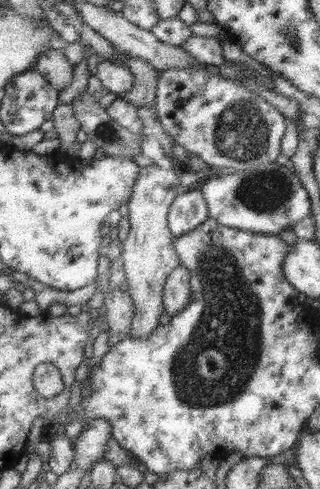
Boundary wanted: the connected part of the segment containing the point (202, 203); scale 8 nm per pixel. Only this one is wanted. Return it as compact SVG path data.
M188 189L180 193L171 205L168 221L176 238L201 226L210 217L205 195L201 190Z

